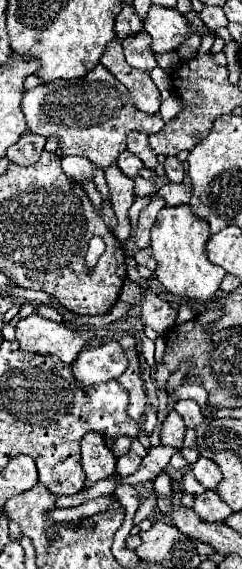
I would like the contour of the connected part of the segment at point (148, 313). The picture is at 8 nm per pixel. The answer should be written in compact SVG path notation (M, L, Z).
M146 291L142 297L142 305L140 305L140 319L146 327L152 327L154 331L158 331L160 335L166 333L174 321L176 321L176 311L170 307L168 301L160 299L154 291Z

